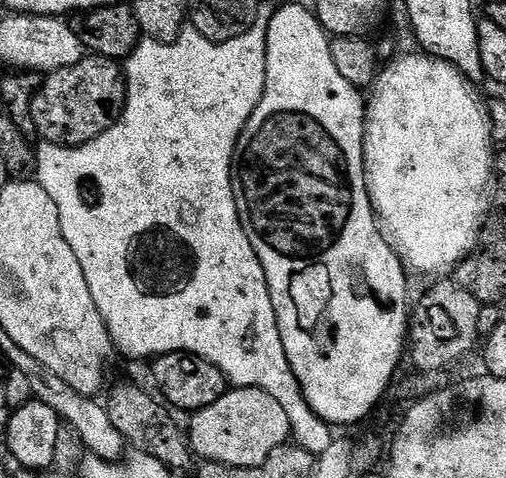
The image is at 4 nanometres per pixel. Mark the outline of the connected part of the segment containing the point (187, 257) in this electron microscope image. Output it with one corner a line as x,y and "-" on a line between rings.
190,26
184,27
183,33
168,44
146,38
140,39
133,54
125,61
127,104
123,107
119,121
109,130
105,130
105,134
93,138
87,144
80,144
78,148
66,148
63,144
40,143
41,146
38,145
35,154
35,176
38,184
45,190
45,194
49,194
49,198
53,198
57,206
65,242
73,246
73,254
77,254
77,262
81,262
81,270
85,270
85,282
89,282
89,294
93,294
93,302
97,302
97,310
109,330
111,343
118,351
120,348
127,356
147,356
146,358
164,356
170,352
192,352
195,356
213,362
213,366
217,366
227,375
228,381
265,382
267,392
273,394
273,398
281,402
285,414
289,414
291,440
305,451
318,454
328,449
337,436
332,425
324,422
309,406
289,366
289,358
285,358
285,346
281,342
281,330
277,326
277,314
273,310
269,282
265,278
265,270
237,214
237,202
233,198
231,185
231,160
235,157
235,147
253,110
257,110
263,97
264,56
265,36
259,30
241,34
221,46
216,46
212,40
205,38

